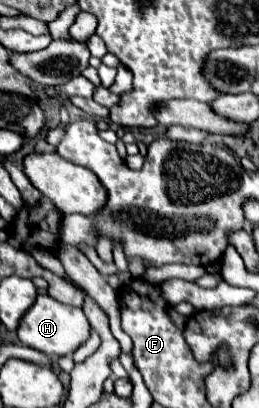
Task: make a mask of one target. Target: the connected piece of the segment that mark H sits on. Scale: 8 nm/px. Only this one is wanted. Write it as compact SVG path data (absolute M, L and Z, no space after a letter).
M40 294L36 298L36 304L28 308L26 316L22 316L20 324L18 324L18 340L24 346L30 346L34 350L44 352L46 356L66 356L72 354L78 346L82 346L82 342L90 336L90 324L86 322L86 316L82 312L82 308L74 308L74 306L66 306L58 300L54 300L48 294Z

